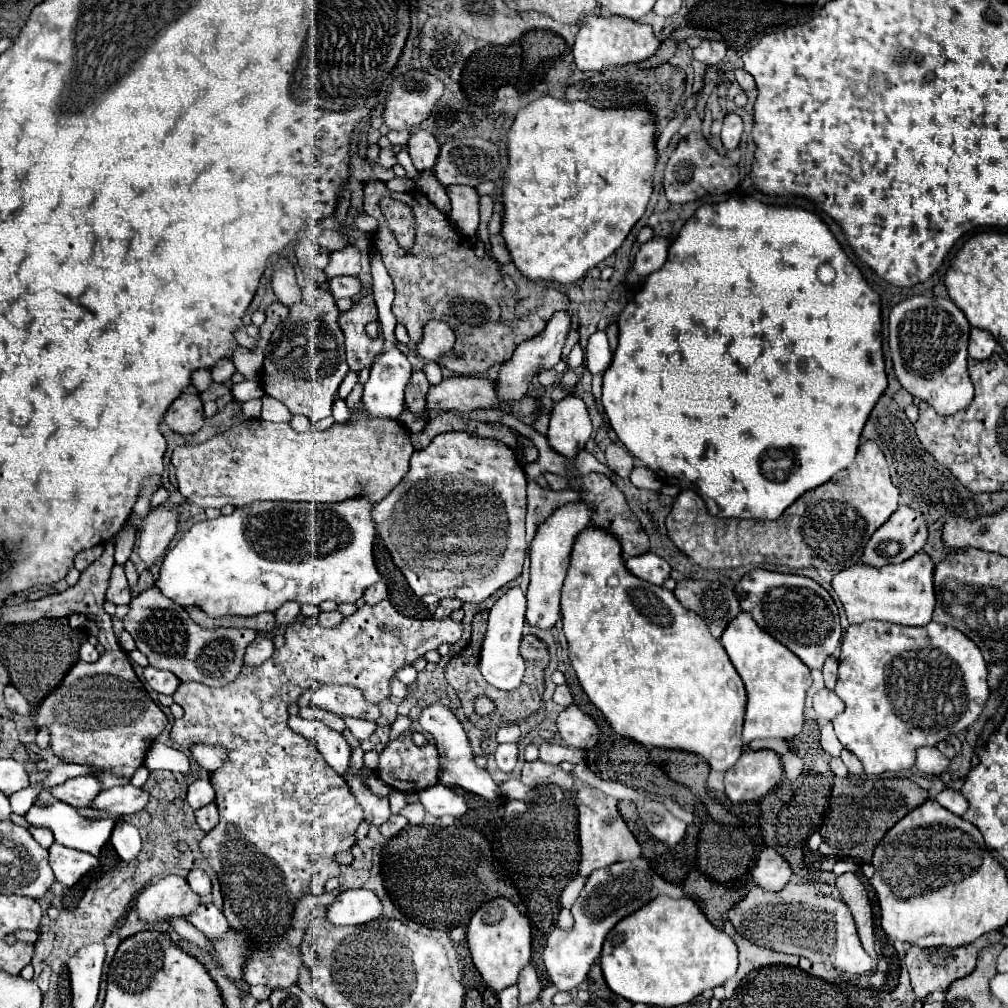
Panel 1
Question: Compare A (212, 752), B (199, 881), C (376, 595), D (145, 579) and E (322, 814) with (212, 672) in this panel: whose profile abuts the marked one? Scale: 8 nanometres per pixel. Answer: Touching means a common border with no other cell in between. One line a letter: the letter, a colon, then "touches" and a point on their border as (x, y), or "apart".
A: apart
B: apart
C: apart
D: touches (143, 591)
E: touches (214, 686)

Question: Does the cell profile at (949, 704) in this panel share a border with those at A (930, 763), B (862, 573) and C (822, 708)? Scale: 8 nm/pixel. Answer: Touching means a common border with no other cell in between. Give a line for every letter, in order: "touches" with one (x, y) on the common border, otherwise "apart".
A: touches (918, 748)
B: touches (892, 623)
C: touches (842, 701)

